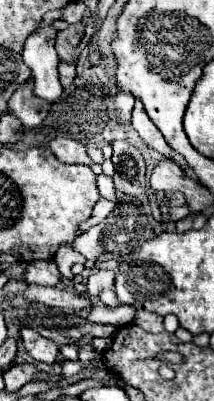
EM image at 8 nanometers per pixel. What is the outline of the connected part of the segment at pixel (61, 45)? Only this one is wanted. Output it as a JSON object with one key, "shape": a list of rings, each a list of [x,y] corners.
{"shape":[[[70,24],[68,28],[60,30],[56,34],[56,52],[58,52],[58,56],[64,58],[64,60],[72,60],[74,50],[80,44],[82,38],[84,38],[84,26],[82,24]]]}

